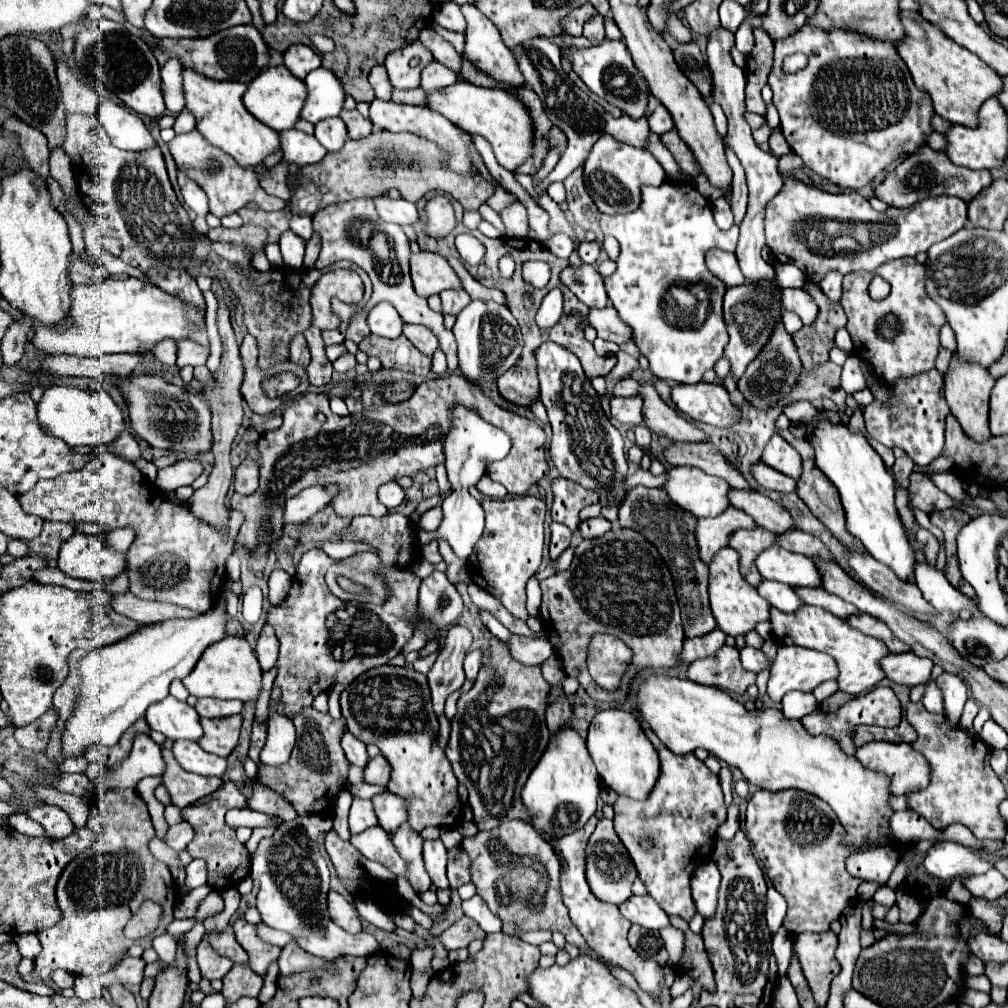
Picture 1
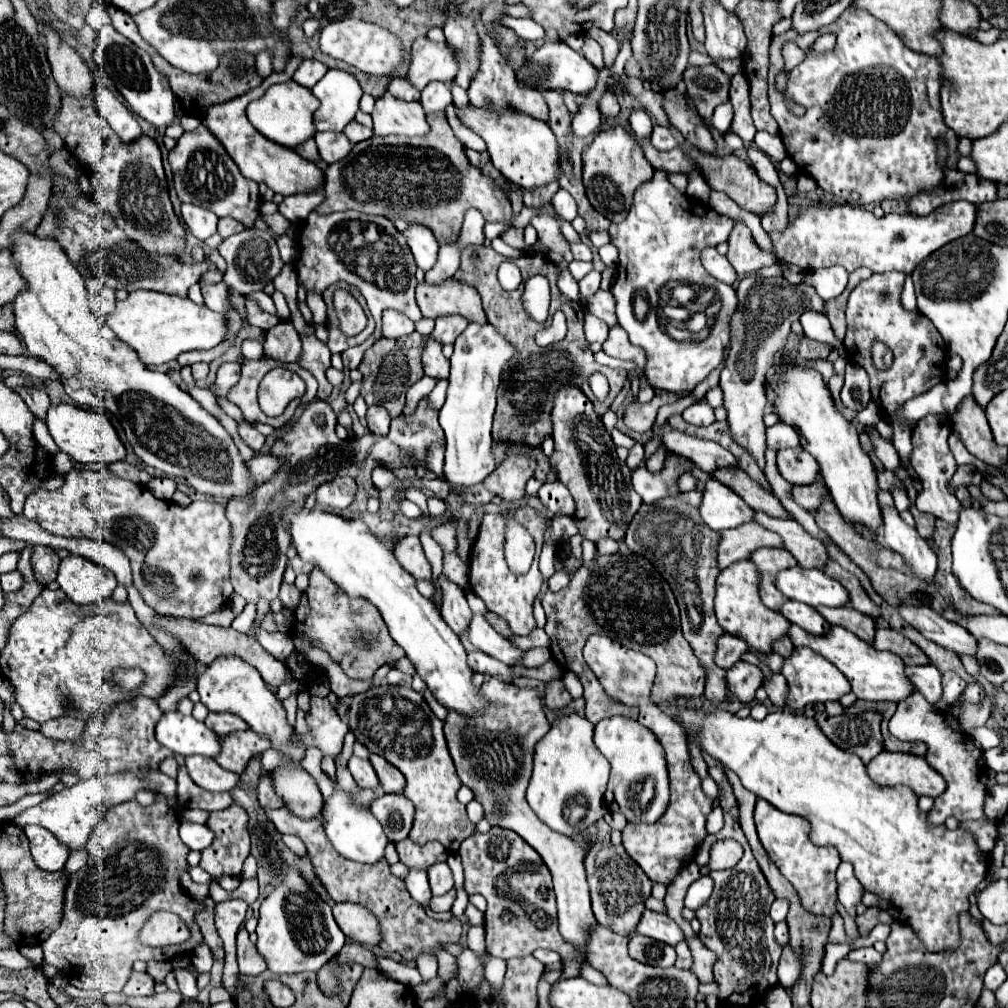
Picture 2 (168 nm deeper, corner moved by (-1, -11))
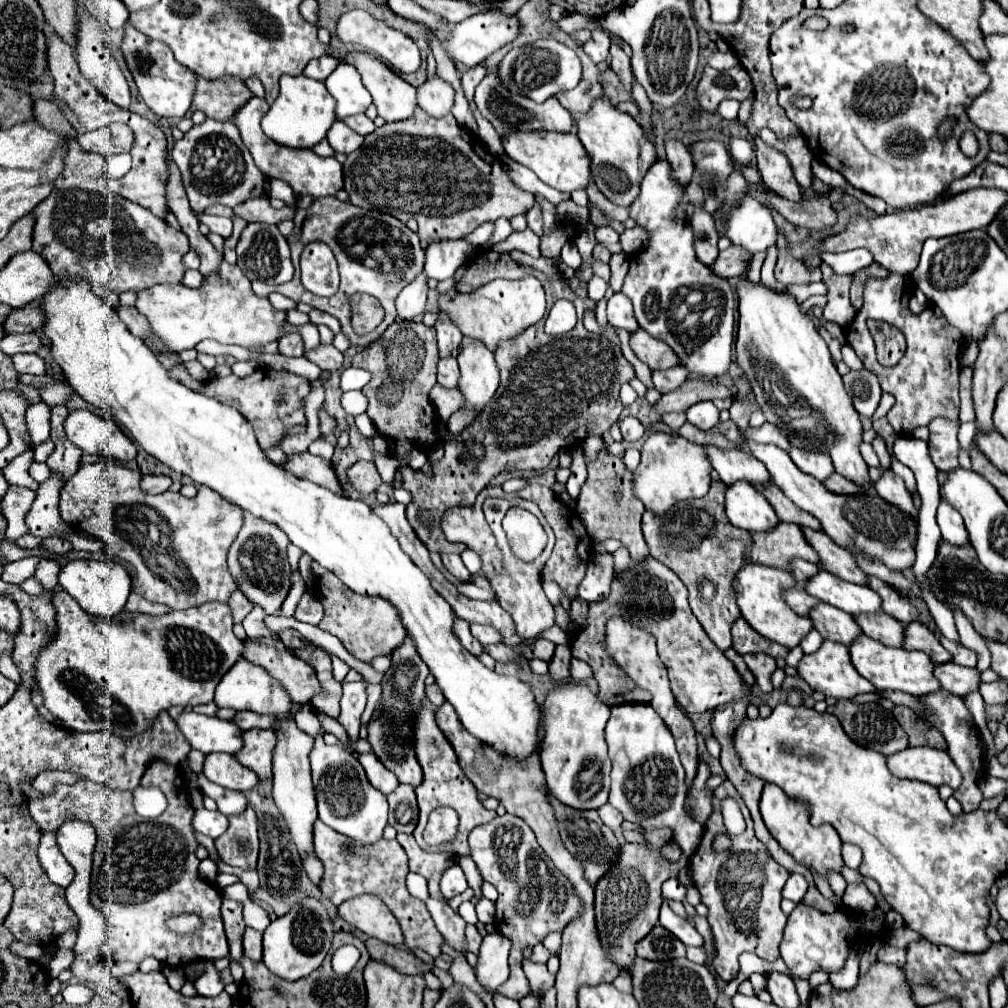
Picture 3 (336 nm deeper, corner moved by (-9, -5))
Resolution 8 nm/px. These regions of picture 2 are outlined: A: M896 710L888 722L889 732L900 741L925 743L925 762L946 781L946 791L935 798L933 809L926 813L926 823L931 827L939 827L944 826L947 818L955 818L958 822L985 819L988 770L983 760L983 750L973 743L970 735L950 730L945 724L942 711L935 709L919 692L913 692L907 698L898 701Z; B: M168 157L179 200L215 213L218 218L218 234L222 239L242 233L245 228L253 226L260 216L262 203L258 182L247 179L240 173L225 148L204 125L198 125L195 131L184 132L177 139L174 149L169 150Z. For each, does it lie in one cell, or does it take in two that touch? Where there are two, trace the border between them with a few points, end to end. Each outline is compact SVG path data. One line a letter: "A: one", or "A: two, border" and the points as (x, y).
A: one
B: two, border (218, 218), (230, 216), (246, 227)

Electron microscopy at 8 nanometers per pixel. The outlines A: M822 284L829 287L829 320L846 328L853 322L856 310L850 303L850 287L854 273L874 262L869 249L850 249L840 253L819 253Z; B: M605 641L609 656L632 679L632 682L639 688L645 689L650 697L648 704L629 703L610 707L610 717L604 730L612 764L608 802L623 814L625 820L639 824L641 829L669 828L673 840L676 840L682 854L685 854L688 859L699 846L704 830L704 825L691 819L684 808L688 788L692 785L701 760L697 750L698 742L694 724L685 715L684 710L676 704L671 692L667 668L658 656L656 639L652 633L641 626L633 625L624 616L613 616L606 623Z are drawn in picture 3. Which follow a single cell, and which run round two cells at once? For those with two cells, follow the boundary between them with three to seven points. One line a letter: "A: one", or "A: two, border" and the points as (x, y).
A: two, border (822, 262), (830, 265), (838, 273), (853, 274)
B: two, border (650, 701), (654, 712), (674, 740), (688, 786)

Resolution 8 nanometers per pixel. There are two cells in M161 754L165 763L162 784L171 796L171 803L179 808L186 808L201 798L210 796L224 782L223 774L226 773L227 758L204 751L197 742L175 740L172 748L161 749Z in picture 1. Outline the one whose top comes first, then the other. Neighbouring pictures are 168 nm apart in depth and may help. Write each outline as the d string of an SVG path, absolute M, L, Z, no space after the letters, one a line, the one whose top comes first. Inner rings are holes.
M175 740L172 753L181 768L199 776L223 777L227 769L227 758L203 750L197 742Z
M161 749L161 754L165 763L162 784L171 796L171 803L179 808L186 808L210 796L224 782L223 777L199 776L184 770L173 756L172 749Z

